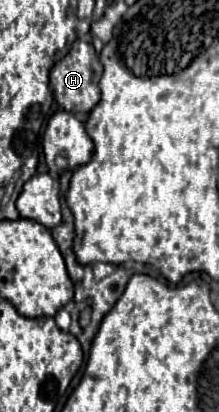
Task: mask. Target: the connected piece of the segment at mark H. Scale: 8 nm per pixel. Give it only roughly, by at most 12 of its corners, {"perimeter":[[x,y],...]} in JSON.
{"perimeter":[[76,39],[50,71],[64,111],[88,113],[100,101],[102,65]]}

